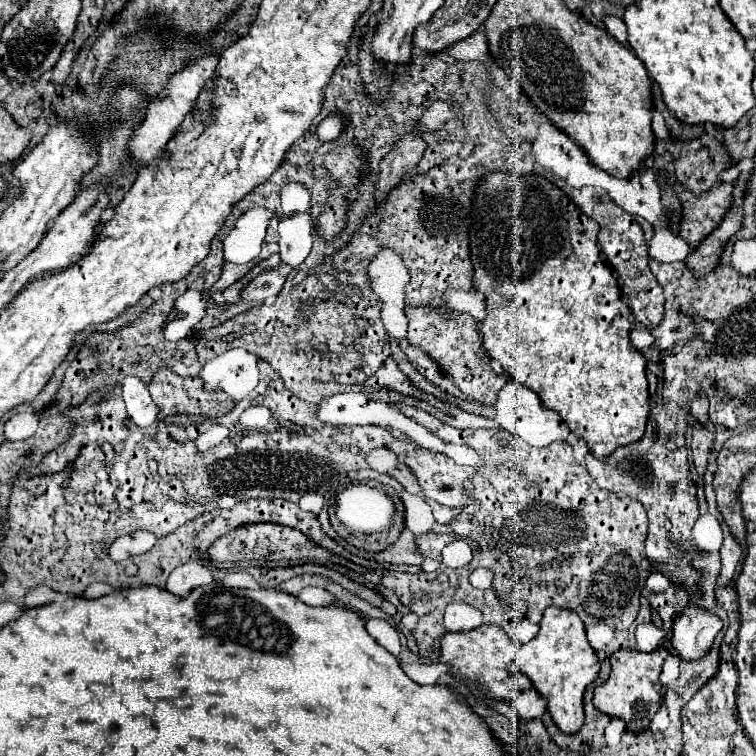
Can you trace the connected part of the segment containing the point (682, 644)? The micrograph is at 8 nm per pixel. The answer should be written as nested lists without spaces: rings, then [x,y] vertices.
[[[701,591],[693,593],[691,603],[673,621],[671,643],[681,659],[703,657],[723,627],[723,621],[715,613],[701,607],[701,597]]]

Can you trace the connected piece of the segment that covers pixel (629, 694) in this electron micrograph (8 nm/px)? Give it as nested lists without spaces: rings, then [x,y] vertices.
[[[621,649],[615,651],[611,655],[611,675],[607,679],[607,683],[599,685],[595,689],[595,697],[593,697],[593,705],[609,715],[609,717],[619,717],[627,723],[627,729],[633,733],[641,733],[645,729],[649,729],[653,715],[659,711],[659,705],[663,701],[661,697],[661,667],[663,661],[669,657],[667,649],[659,649],[653,653],[641,653],[641,651],[633,651],[633,649]]]

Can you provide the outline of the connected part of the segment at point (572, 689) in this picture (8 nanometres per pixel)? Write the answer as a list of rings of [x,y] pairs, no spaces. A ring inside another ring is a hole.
[[[547,607],[539,623],[537,637],[525,645],[519,645],[513,667],[525,673],[535,691],[547,699],[547,709],[561,731],[573,735],[579,731],[579,727],[583,727],[583,693],[587,685],[599,677],[601,665],[585,637],[585,625],[577,613],[559,607]]]

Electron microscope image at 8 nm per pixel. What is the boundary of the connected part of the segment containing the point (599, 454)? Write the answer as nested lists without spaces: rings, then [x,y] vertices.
[[[511,173],[487,175],[475,189],[471,215],[473,215],[473,225],[471,225],[469,237],[471,237],[471,261],[475,267],[473,285],[477,291],[485,295],[485,301],[487,301],[487,317],[481,323],[481,335],[483,335],[483,347],[489,353],[489,357],[499,361],[505,373],[509,373],[515,381],[533,389],[547,409],[557,411],[561,419],[569,425],[571,433],[581,437],[587,443],[593,457],[597,457],[599,461],[607,459],[607,455],[611,455],[615,447],[625,447],[627,443],[639,441],[645,433],[647,415],[651,411],[649,409],[651,401],[647,391],[647,359],[641,351],[637,351],[631,345],[631,339],[629,339],[631,323],[627,321],[627,317],[631,315],[631,309],[621,301],[621,291],[619,291],[617,279],[613,277],[613,271],[599,257],[599,247],[597,247],[599,225],[589,217],[585,217],[581,209],[559,187],[555,187],[551,181],[547,181],[541,175],[531,175],[531,177],[513,177]]]

